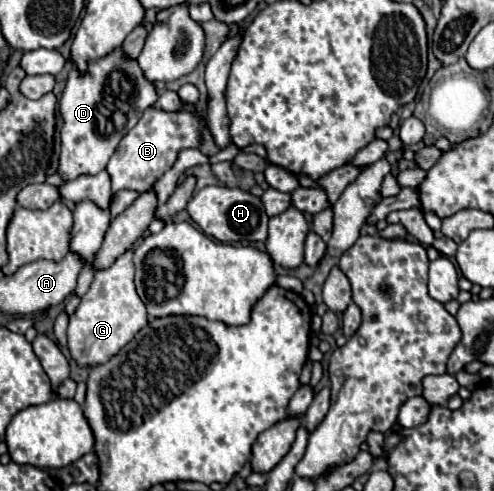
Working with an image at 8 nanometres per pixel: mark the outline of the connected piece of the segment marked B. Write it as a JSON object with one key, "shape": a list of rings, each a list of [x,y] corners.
{"shape":[[[152,107],[146,109],[138,125],[128,131],[128,135],[120,141],[116,153],[108,161],[106,171],[112,179],[112,191],[118,193],[122,189],[128,189],[142,193],[150,189],[156,183],[156,179],[162,177],[164,171],[168,171],[174,165],[178,151],[188,147],[200,147],[200,125],[192,113],[166,113]]]}

